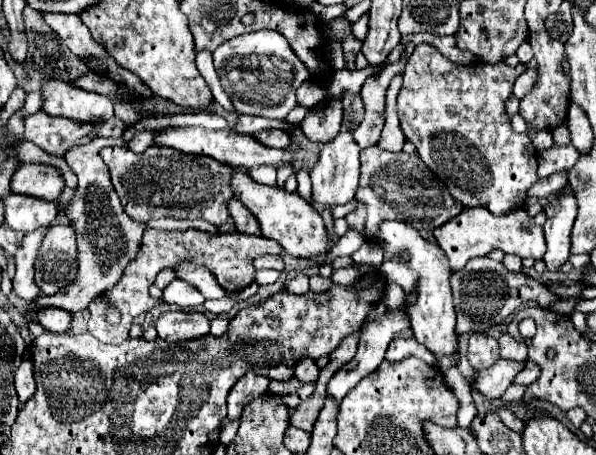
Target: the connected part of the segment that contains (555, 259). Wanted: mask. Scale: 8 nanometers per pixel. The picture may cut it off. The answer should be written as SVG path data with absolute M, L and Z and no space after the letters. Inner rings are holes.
M565 193L561 197L553 197L549 205L545 207L547 223L545 229L545 241L547 241L547 253L543 261L547 263L549 271L559 271L563 263L571 257L571 227L577 215L577 203L571 193Z

